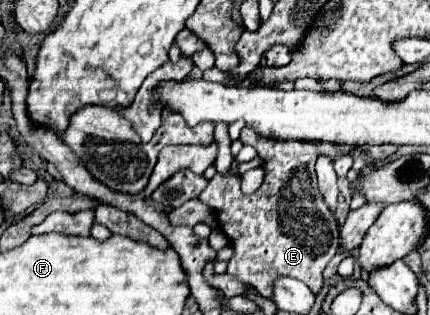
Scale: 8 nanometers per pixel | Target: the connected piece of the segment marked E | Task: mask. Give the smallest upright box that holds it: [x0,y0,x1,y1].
[199,127,339,299]

